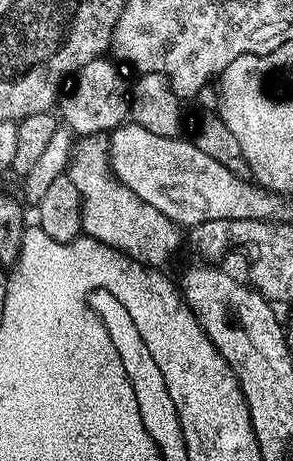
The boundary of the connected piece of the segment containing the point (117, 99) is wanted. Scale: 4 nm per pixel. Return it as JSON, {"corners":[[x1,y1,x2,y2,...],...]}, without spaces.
{"corners":[[102,57,87,63,75,75,75,89,60,100,59,115,62,124,76,136,100,136,113,130,126,122,130,114,130,104,127,102,125,85,119,68,110,58]]}

